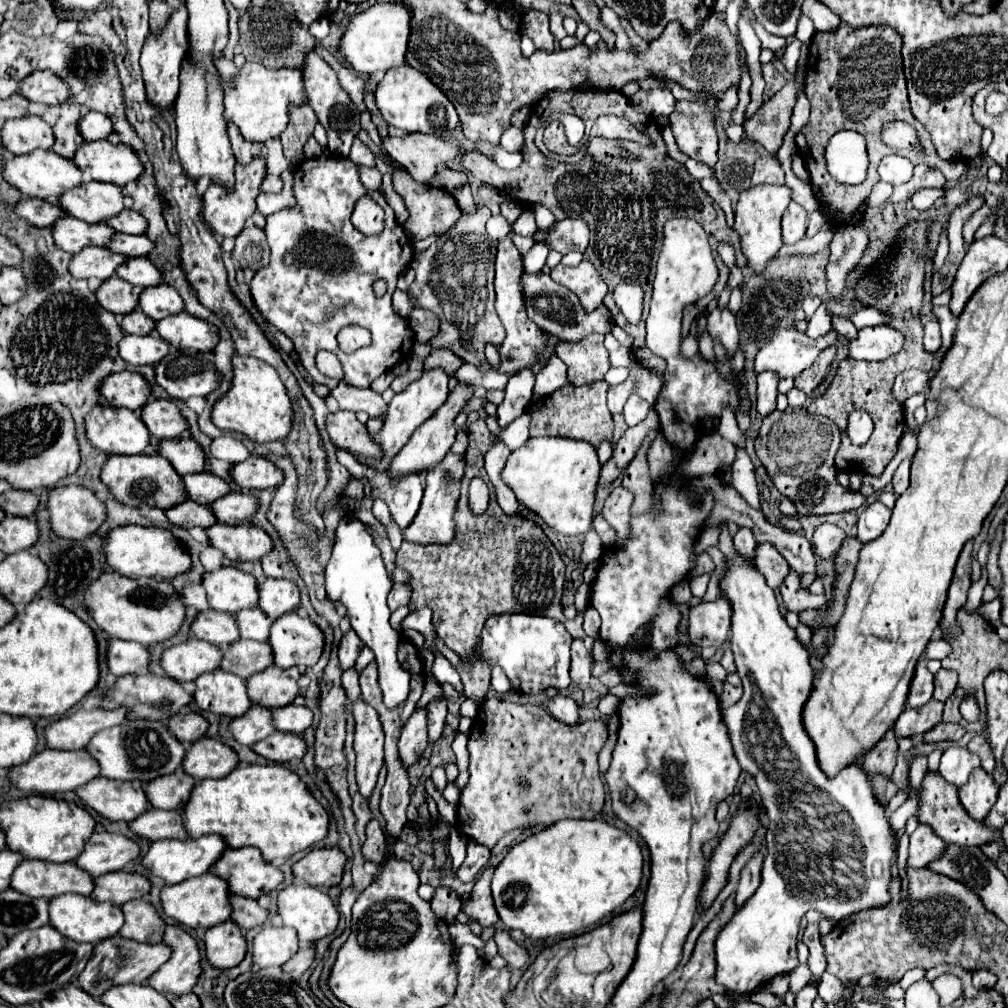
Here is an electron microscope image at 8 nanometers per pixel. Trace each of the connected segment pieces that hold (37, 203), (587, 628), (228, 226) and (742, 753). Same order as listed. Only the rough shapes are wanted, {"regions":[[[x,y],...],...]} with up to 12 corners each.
{"regions":[[[20,198],[14,212],[38,228],[66,216],[48,200]],[[592,607],[584,612],[583,630],[597,639],[601,625],[599,613]],[[236,164],[236,188],[210,184],[204,220],[222,236],[238,236],[256,212],[266,164]],[[734,538],[722,708],[766,808],[762,884],[716,938],[742,996],[798,966],[800,918],[888,904],[866,772],[802,726],[810,654]]]}

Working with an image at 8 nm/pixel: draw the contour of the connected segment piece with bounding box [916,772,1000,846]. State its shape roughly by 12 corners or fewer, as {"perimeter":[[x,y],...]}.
{"perimeter":[[926,772],[920,824],[946,844],[980,846],[1000,832],[972,820],[958,788]]}

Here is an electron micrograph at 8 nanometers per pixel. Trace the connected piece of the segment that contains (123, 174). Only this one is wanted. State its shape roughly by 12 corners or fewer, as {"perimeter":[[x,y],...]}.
{"perimeter":[[84,142],[72,162],[92,180],[126,186],[142,162],[124,144]]}

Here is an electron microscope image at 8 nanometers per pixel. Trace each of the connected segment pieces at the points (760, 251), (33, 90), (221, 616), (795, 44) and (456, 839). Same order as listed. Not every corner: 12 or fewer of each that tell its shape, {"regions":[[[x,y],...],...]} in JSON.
{"regions":[[[786,186],[740,194],[734,230],[754,274],[782,248]],[[32,72],[20,84],[30,102],[60,104],[70,96],[52,72]],[[198,612],[190,630],[198,640],[228,646],[240,638],[226,612]],[[795,38],[787,45],[781,62],[793,75],[802,42]],[[456,828],[450,832],[448,854],[452,872],[466,858],[466,838]]]}

